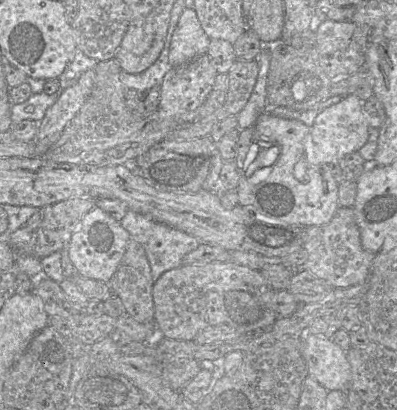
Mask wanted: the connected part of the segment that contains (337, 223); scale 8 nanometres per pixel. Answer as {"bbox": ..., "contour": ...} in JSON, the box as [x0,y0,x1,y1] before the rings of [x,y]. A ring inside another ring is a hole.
{"bbox":[303,206,375,289],"contour":[[[339,206],[327,224],[306,228],[303,247],[307,252],[304,269],[326,281],[334,289],[366,283],[375,258],[374,253],[362,246],[354,207]]]}

